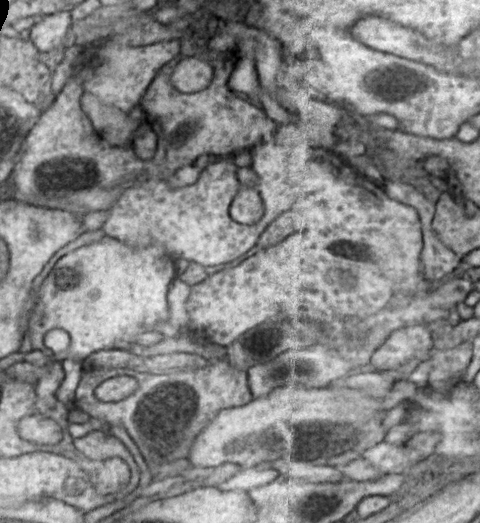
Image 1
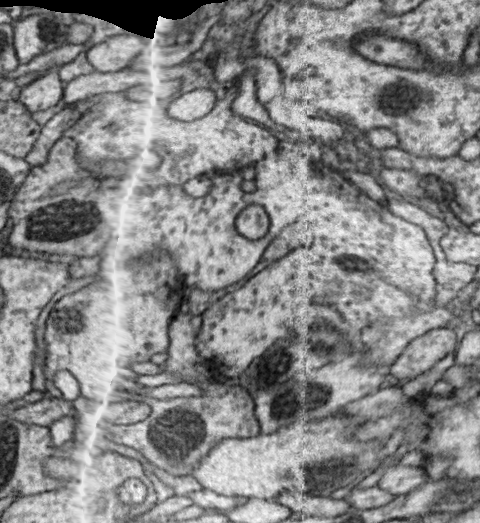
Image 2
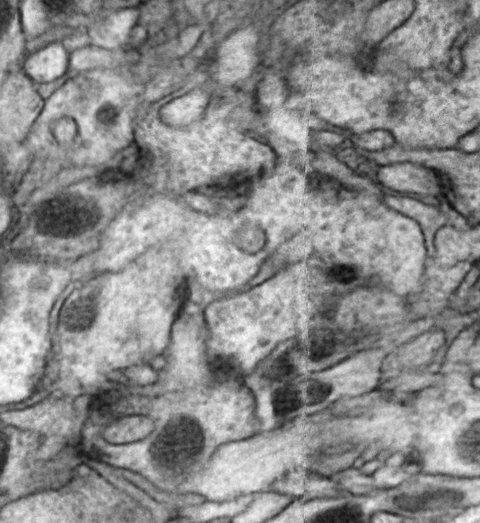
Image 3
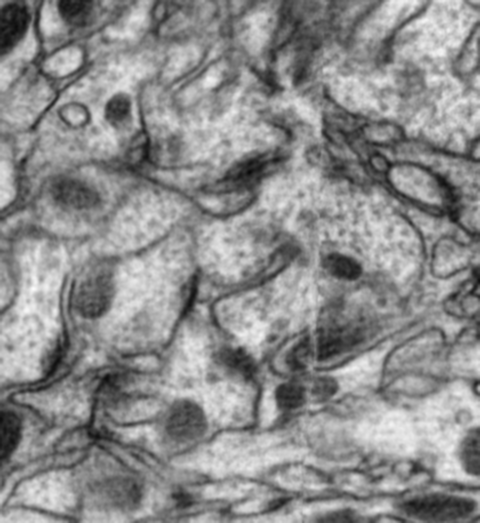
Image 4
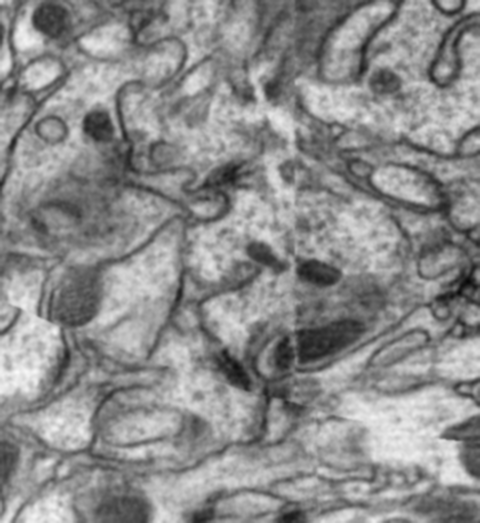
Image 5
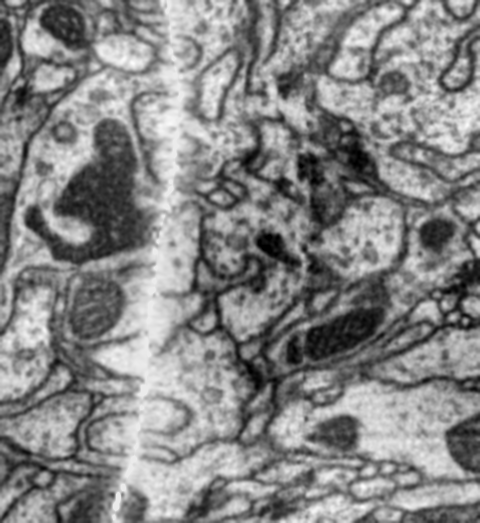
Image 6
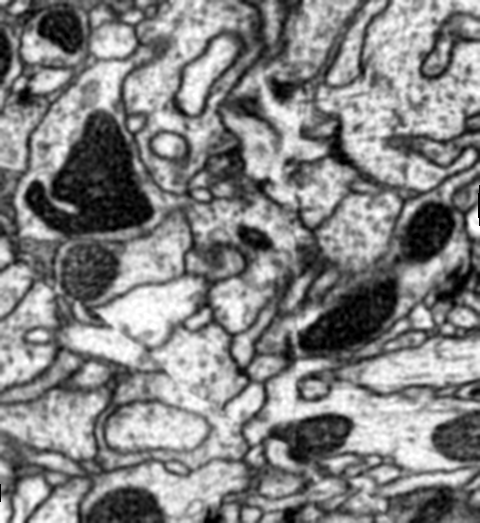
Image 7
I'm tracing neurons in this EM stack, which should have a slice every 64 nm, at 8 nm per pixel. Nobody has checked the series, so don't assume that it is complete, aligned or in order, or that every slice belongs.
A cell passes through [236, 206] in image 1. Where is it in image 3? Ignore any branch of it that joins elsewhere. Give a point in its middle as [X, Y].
[253, 240]

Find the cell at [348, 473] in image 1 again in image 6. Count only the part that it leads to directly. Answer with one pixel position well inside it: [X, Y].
[324, 476]

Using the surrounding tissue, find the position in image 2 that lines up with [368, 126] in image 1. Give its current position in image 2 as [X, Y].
[368, 144]

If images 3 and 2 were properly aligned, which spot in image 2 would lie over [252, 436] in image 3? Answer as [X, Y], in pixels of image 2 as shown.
[248, 437]

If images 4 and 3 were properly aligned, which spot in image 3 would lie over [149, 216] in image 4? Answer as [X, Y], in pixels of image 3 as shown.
[144, 220]

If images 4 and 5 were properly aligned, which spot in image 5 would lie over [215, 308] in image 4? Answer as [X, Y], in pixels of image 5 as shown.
[199, 311]

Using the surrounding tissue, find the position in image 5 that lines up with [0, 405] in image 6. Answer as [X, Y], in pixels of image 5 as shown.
[13, 398]

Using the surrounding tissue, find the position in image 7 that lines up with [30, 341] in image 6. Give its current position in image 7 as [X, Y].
[41, 322]

